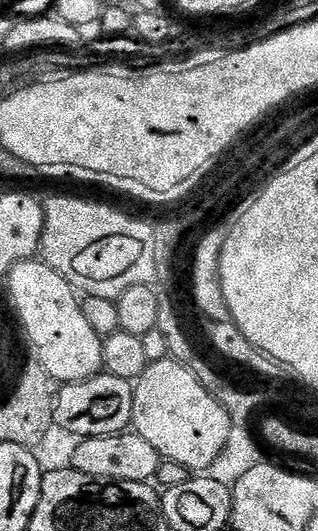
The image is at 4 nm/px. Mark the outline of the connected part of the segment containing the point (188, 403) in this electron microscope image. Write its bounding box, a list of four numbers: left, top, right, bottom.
[131,358,234,470]

